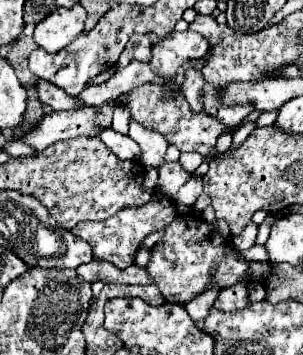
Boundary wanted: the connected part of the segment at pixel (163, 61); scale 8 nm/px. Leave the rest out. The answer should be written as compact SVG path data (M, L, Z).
M192 30L186 32L172 32L168 38L160 40L152 48L152 68L164 78L174 78L176 70L182 62L202 58L208 52L208 40Z

